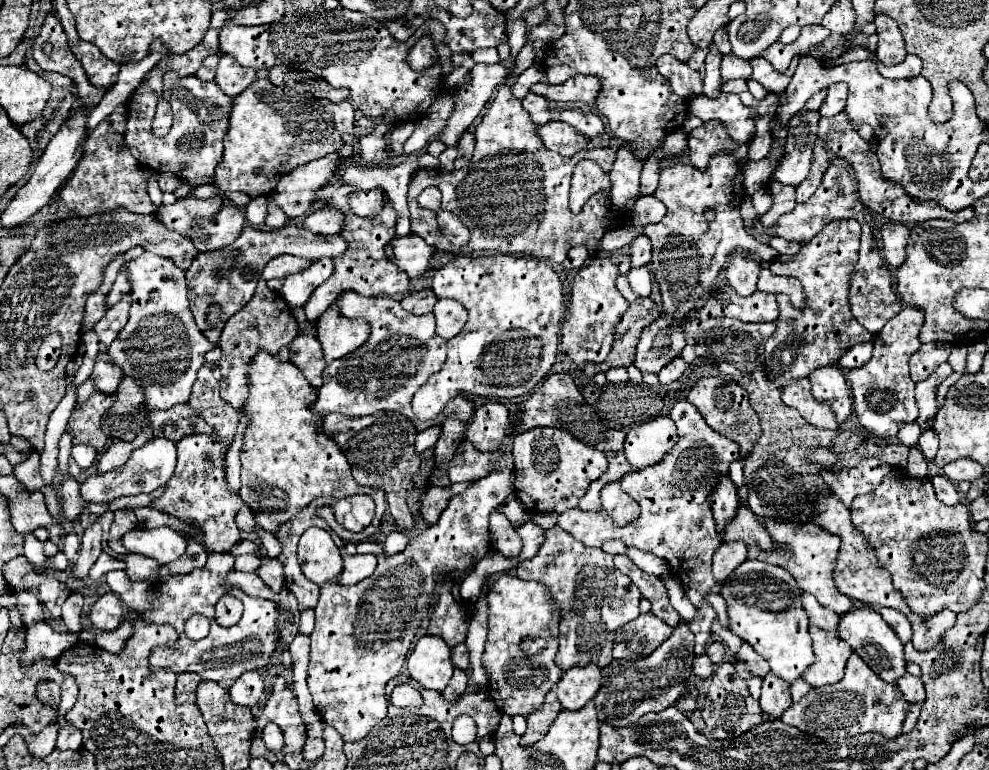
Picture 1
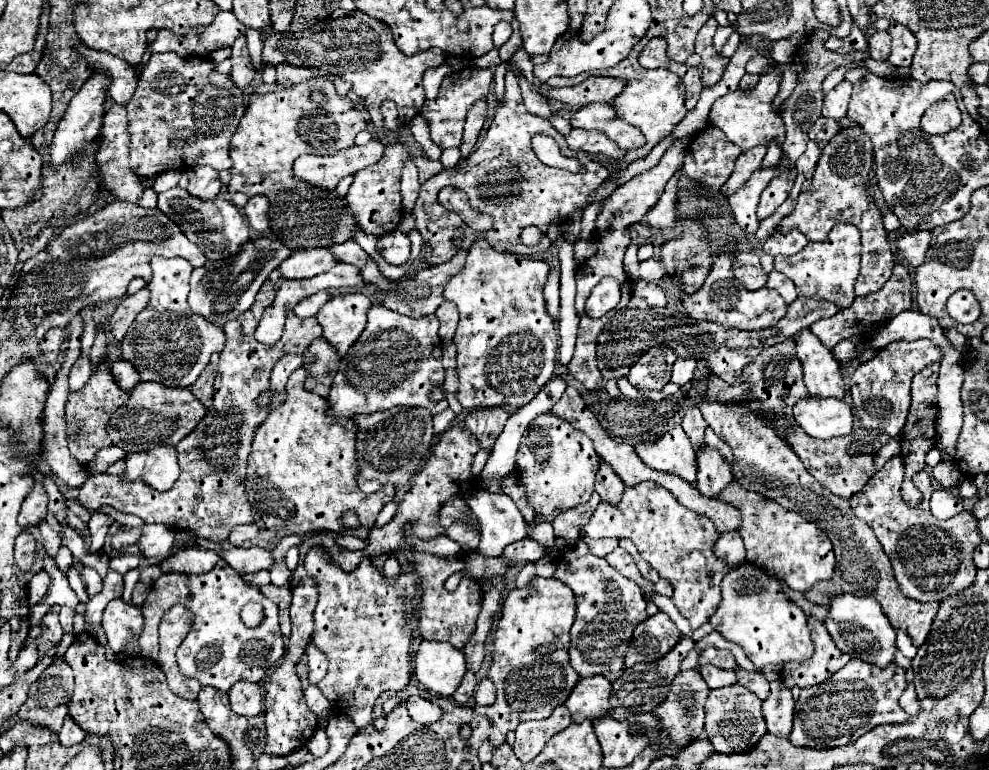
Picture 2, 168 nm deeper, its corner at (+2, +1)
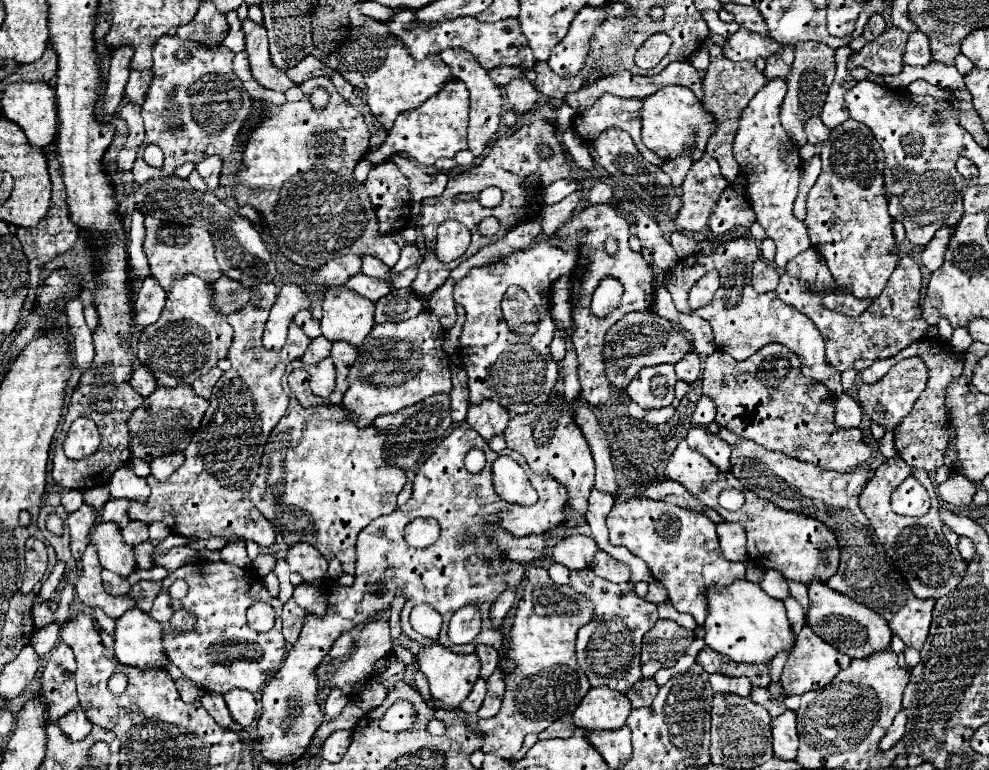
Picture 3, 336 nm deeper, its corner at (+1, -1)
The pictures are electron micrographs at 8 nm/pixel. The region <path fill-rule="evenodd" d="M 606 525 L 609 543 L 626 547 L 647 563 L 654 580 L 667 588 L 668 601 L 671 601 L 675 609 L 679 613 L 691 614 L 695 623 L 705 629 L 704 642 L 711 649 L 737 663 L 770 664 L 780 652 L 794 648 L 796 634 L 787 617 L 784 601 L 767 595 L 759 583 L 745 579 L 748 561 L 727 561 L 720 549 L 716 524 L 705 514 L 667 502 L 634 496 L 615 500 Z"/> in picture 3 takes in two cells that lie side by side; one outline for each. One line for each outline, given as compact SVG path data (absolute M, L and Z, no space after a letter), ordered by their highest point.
M646 497L616 499L606 525L609 543L624 546L647 563L657 580L667 588L675 609L693 616L697 625L705 623L708 589L722 590L735 580L745 579L748 561L727 561L720 549L716 524L701 512L692 512L667 502Z
M747 579L735 580L722 590L708 589L708 609L705 623L704 642L719 654L737 663L770 664L780 652L790 651L796 644L796 634L793 631L789 617L786 614L784 601L773 598L761 589L759 583Z

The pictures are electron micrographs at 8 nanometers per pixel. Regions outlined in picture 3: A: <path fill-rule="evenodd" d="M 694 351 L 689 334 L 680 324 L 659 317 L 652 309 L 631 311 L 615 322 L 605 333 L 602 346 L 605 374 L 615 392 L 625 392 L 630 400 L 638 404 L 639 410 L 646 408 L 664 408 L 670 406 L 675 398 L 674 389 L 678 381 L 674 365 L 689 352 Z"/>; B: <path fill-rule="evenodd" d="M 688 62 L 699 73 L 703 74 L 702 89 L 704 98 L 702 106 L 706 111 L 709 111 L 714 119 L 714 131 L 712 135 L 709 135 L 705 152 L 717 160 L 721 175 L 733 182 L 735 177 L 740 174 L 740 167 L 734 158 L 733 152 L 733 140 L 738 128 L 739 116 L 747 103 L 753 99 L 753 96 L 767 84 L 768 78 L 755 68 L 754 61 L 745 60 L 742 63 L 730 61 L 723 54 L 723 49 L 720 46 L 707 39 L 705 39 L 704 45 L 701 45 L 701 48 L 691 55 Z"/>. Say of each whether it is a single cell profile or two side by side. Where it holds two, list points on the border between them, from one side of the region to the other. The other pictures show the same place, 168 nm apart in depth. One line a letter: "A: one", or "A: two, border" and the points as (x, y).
A: two, border (674, 364), (662, 362), (647, 365), (624, 387), (624, 391)
B: two, border (704, 45), (709, 56), (708, 66), (704, 73)

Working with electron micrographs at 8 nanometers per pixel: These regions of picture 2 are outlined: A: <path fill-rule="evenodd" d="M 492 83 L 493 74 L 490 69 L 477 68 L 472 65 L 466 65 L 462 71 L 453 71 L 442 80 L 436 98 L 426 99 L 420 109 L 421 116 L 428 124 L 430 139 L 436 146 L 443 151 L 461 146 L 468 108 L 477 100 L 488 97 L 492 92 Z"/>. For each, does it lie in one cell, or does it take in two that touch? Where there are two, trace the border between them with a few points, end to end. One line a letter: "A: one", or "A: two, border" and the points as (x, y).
A: one

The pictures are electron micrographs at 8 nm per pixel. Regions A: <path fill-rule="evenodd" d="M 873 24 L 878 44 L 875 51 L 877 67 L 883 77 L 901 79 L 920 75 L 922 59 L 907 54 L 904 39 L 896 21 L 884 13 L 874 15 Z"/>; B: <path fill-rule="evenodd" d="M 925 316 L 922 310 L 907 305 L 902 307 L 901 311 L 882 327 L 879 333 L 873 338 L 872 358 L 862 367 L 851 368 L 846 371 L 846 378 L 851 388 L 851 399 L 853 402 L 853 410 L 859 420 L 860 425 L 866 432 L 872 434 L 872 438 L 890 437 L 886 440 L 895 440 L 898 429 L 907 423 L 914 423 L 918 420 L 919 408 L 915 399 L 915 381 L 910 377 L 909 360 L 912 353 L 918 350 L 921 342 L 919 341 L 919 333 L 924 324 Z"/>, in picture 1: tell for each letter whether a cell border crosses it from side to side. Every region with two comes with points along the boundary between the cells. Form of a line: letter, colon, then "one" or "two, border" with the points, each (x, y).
A: two, border (907, 54), (898, 64), (887, 66), (880, 61), (877, 62)
B: one

